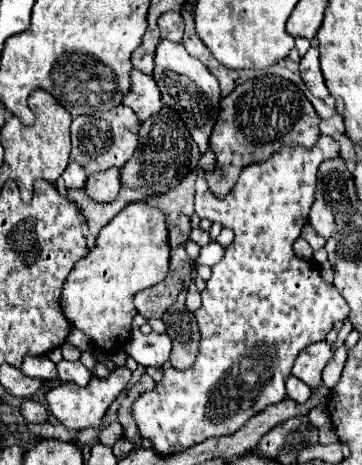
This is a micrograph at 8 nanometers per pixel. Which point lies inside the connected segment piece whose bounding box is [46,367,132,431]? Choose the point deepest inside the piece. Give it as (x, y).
(77, 408)

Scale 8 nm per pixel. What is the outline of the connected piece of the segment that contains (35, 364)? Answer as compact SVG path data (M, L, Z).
M26 357L22 363L22 373L28 377L36 377L36 379L44 379L44 381L54 381L58 377L56 373L56 365L46 357Z

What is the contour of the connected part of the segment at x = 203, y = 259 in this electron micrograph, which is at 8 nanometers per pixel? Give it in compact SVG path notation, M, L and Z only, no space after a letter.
M212 239L212 243L208 243L206 247L200 249L200 255L196 259L196 265L208 265L212 267L214 263L218 263L224 255L224 247L220 243L216 243L216 239Z

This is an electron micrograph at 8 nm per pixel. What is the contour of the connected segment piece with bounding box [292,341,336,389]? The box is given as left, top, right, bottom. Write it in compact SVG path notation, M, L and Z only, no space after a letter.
M320 341L316 345L310 345L308 349L300 351L300 355L292 367L292 375L302 379L310 389L320 387L322 369L328 363L328 359L334 355L334 351L336 351L336 345L328 343L328 341Z

